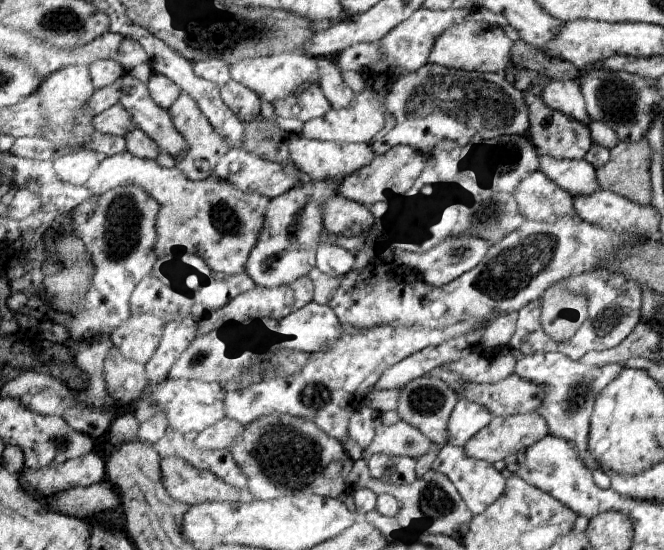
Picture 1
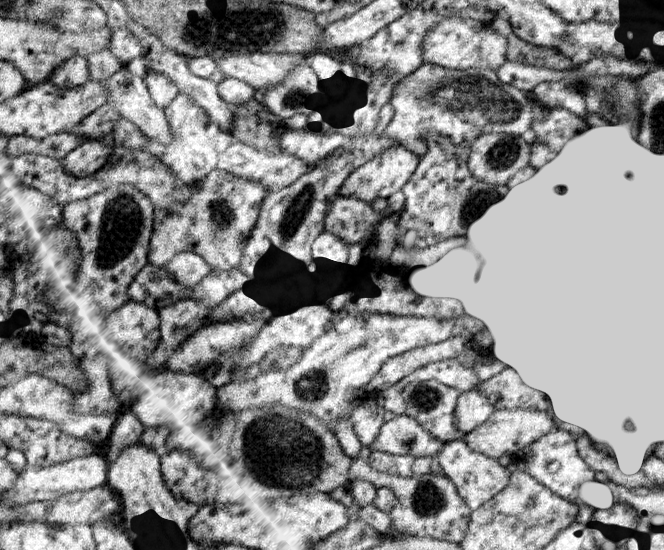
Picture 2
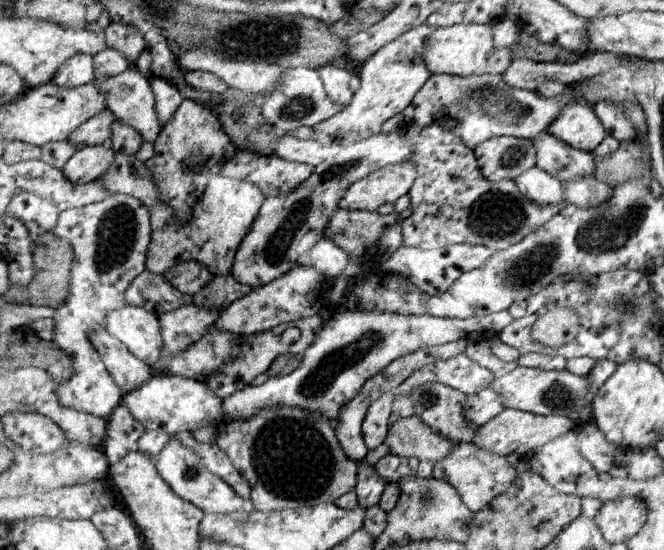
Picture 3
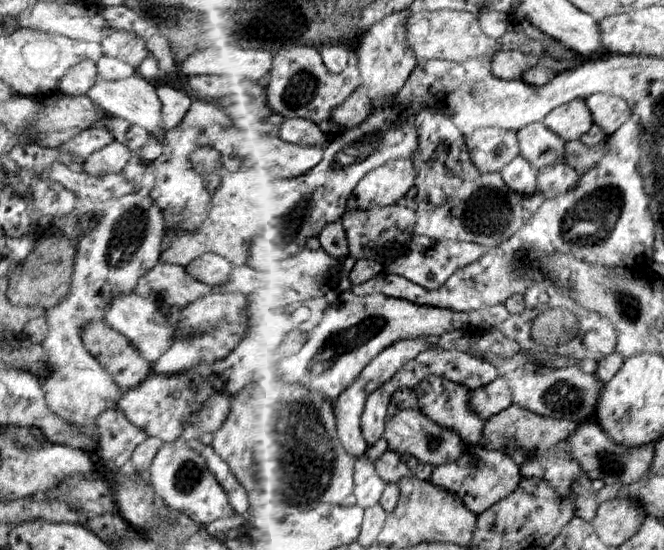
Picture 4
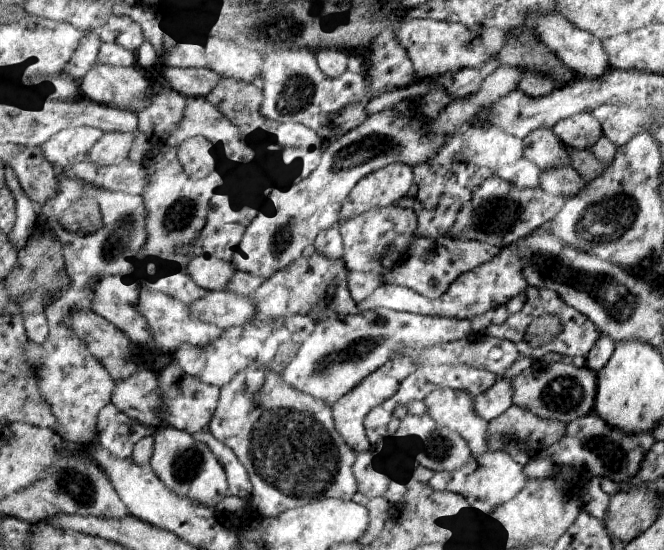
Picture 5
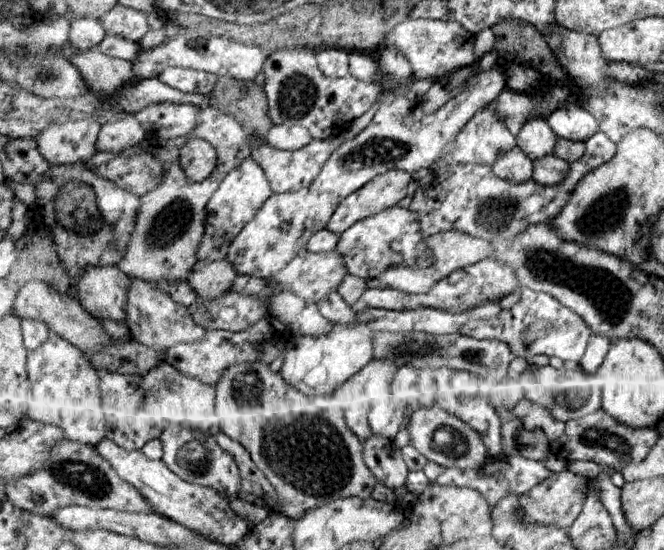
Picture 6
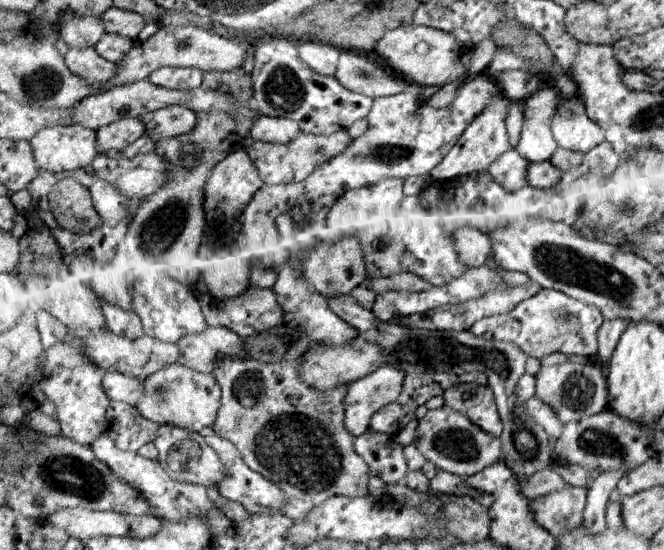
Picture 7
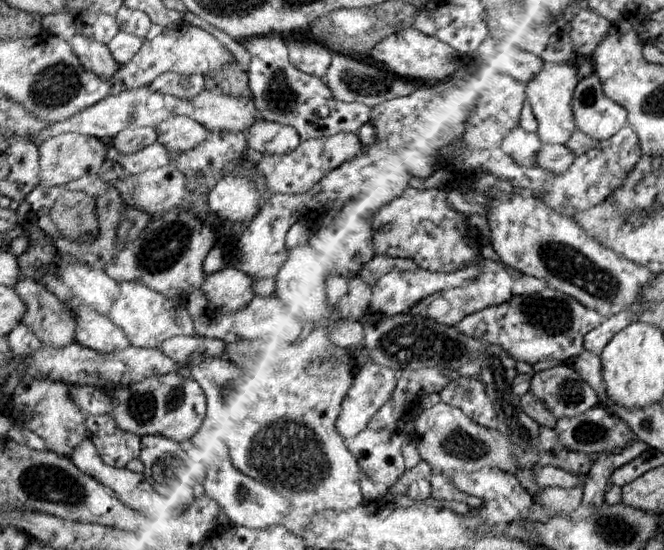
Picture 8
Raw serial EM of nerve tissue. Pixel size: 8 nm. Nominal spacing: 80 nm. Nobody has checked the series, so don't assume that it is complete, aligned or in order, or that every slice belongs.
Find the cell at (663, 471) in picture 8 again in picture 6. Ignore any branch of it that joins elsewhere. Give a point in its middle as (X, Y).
(645, 501)

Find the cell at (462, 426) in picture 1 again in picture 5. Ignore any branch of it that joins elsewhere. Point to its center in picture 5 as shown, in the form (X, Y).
(500, 398)

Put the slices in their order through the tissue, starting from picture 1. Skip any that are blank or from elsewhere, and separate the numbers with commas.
1, 2, 3, 4, 5, 6, 7, 8

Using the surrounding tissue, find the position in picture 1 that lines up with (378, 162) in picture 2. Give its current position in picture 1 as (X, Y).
(381, 166)

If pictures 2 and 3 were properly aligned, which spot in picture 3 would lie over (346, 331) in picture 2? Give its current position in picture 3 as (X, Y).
(349, 335)

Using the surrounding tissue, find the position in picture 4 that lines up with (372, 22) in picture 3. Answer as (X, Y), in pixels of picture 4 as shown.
(365, 4)

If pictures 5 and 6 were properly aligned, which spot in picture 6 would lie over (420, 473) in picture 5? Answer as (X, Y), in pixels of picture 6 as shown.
(431, 468)

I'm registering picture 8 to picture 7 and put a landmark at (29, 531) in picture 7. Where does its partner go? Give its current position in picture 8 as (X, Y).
(15, 544)

